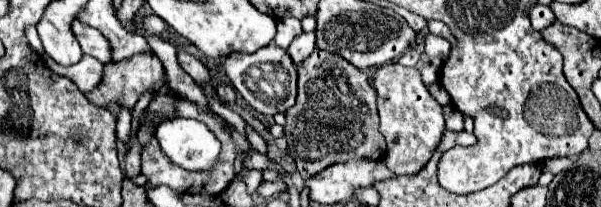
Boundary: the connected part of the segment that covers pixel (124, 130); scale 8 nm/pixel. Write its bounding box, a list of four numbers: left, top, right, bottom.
[116,107,132,143]

